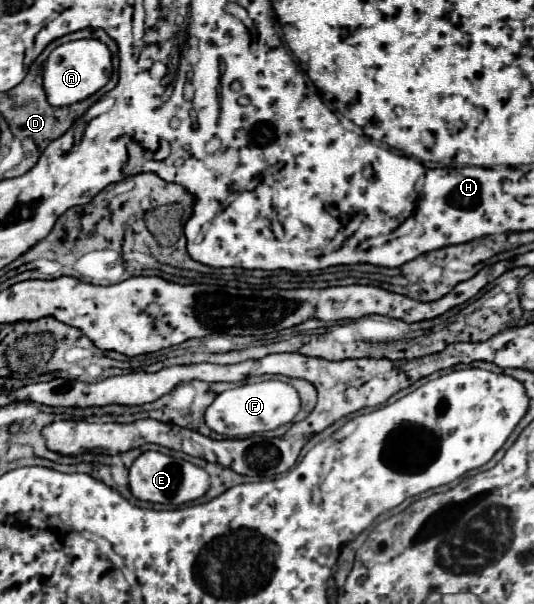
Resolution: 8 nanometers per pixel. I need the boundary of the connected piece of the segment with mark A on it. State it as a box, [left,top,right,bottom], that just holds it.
[43,38,111,106]

